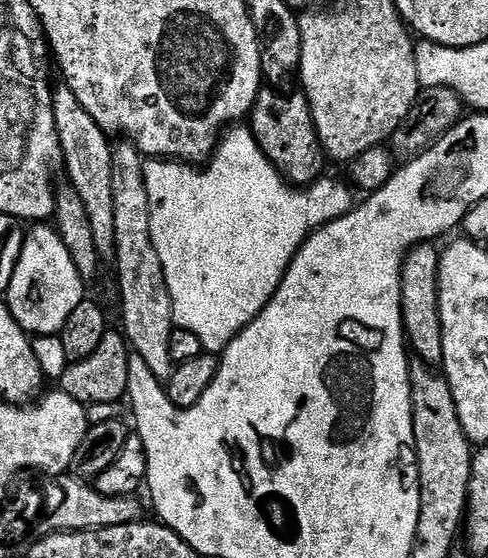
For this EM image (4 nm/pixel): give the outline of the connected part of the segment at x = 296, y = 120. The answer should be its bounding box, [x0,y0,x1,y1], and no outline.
[248,86,323,186]

